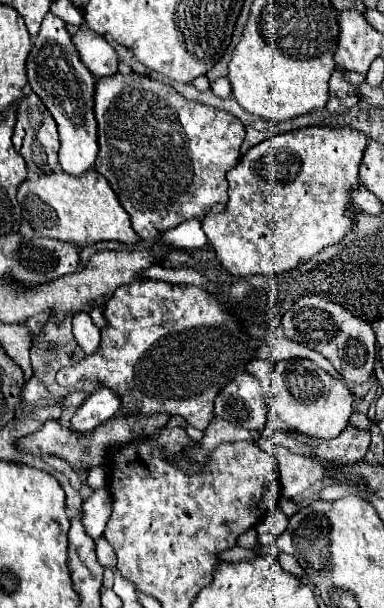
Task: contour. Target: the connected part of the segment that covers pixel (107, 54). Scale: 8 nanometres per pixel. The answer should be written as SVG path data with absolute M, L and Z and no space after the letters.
M80 23L80 31L72 35L72 41L86 69L90 69L94 77L110 77L116 73L118 67L116 51L106 43L102 35L94 33L92 29L88 29L88 25Z

